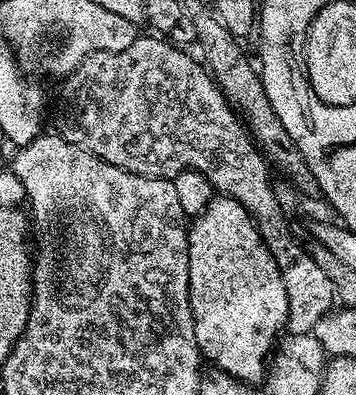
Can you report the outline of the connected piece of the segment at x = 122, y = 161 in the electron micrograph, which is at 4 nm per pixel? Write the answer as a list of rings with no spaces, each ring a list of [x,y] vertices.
[[[138,35],[131,43],[131,47],[127,47],[123,51],[92,53],[91,55],[87,55],[87,59],[83,59],[83,63],[79,63],[79,67],[75,67],[75,71],[60,82],[61,94],[57,97],[56,132],[63,139],[67,139],[67,143],[79,147],[84,153],[90,153],[92,157],[97,157],[101,161],[119,167],[128,173],[143,175],[144,177],[172,179],[178,177],[183,171],[194,169],[202,173],[212,183],[214,190],[218,194],[235,198],[251,215],[251,219],[255,223],[255,227],[259,231],[263,243],[267,243],[267,251],[271,251],[271,259],[275,259],[275,267],[279,267],[279,275],[283,275],[283,288],[287,293],[286,330],[295,335],[312,333],[315,323],[319,323],[319,319],[323,319],[323,315],[327,315],[330,309],[334,308],[335,294],[333,292],[333,284],[331,283],[331,279],[327,279],[327,275],[319,268],[319,263],[315,263],[315,259],[311,259],[311,255],[307,255],[307,251],[303,251],[303,247],[299,247],[299,243],[295,243],[290,222],[285,222],[285,213],[281,210],[281,201],[277,198],[277,193],[273,190],[272,183],[269,182],[269,173],[271,174],[270,166],[267,164],[265,157],[262,156],[262,152],[258,149],[257,145],[251,140],[249,130],[239,120],[238,114],[231,108],[225,96],[221,94],[220,87],[213,82],[213,78],[210,77],[209,70],[205,68],[204,64],[196,56],[193,56],[194,58],[188,57],[185,54],[188,52],[184,48],[174,45],[172,41],[162,39],[157,35],[149,36],[153,37]]]

